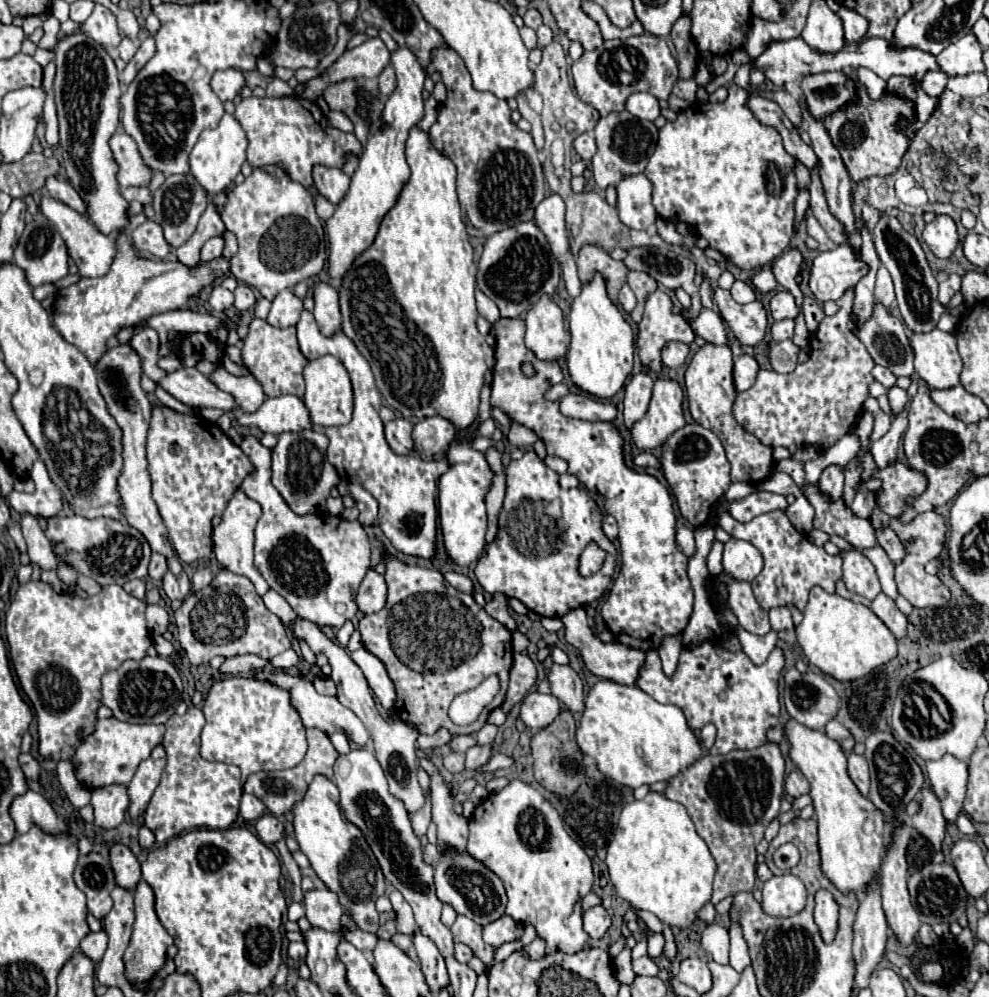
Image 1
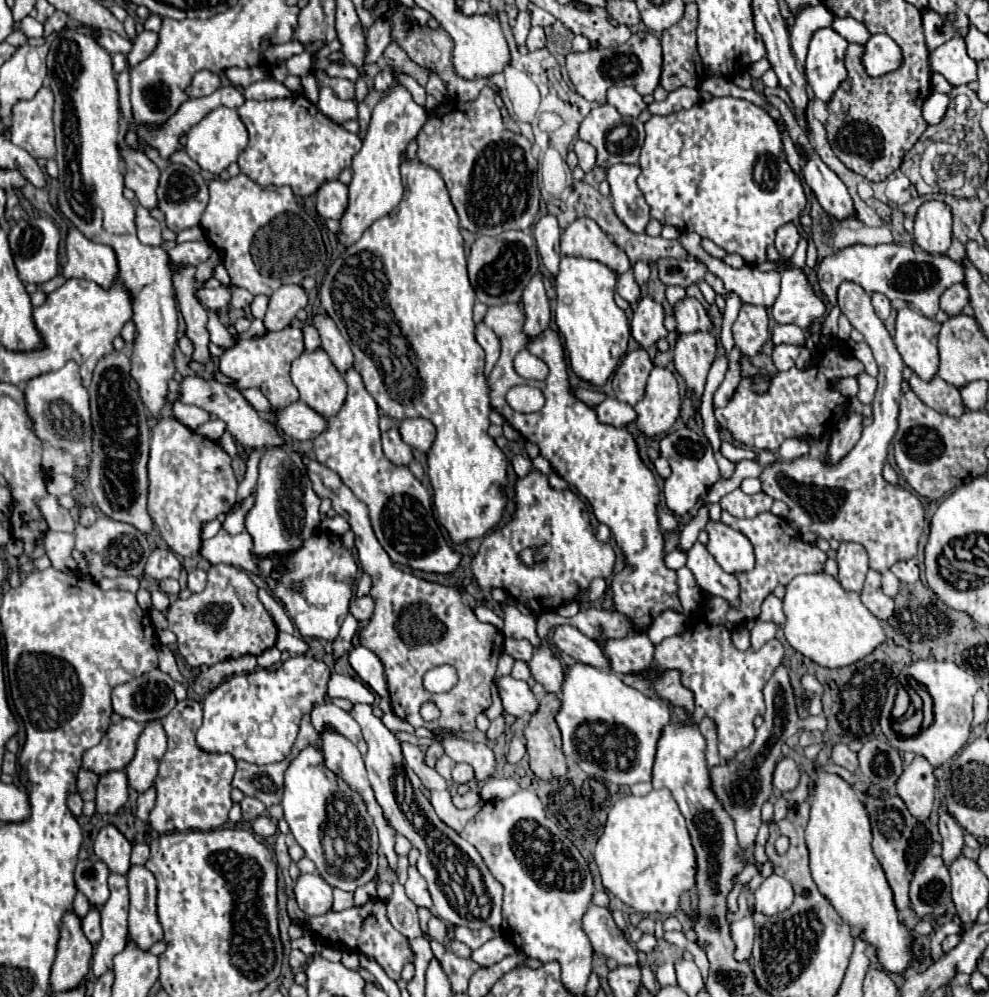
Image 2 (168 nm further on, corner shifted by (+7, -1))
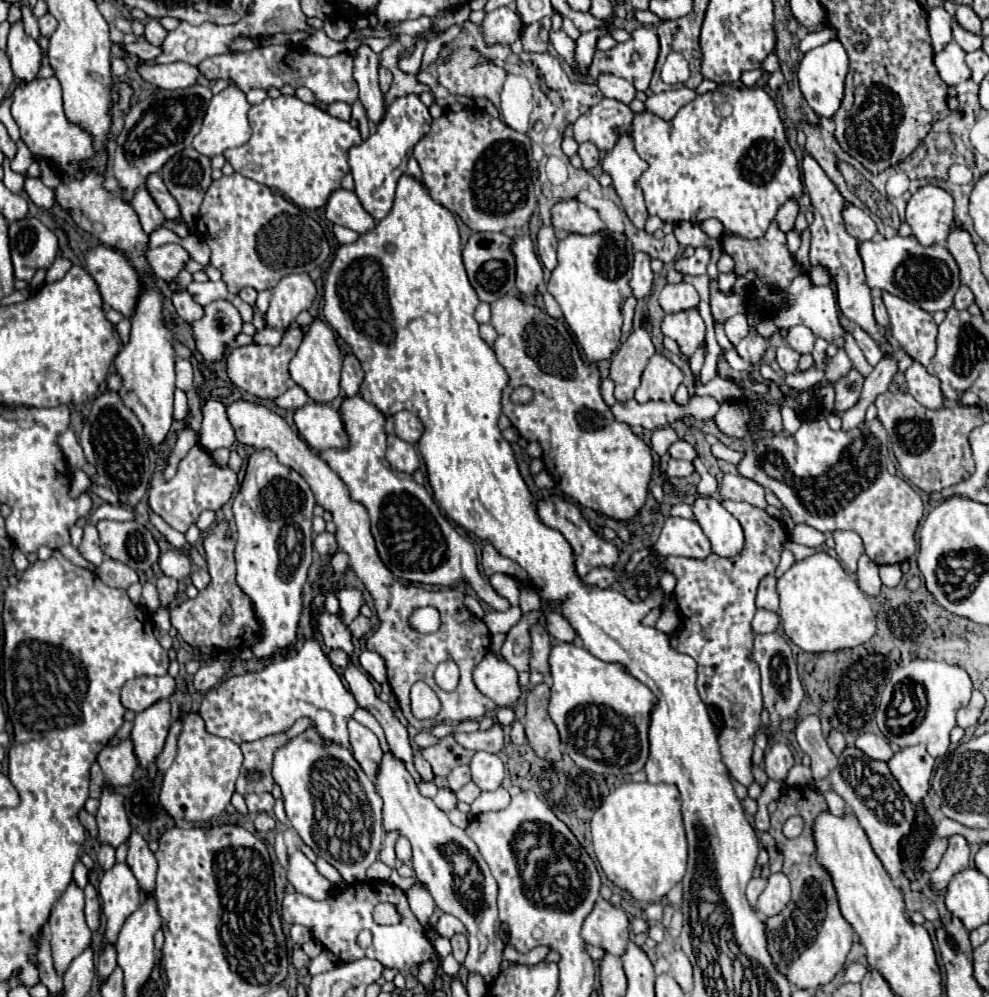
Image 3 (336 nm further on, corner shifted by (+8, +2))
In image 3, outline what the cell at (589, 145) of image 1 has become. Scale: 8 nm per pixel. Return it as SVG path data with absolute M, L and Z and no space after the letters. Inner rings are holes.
M581 143L579 145L579 157L583 161L583 169L591 171L601 161L601 151L593 143Z

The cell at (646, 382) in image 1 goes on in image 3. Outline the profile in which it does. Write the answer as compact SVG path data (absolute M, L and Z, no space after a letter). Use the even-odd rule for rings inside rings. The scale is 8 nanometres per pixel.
M637 327L627 341L619 347L619 351L611 357L611 373L609 377L615 383L615 399L627 401L633 397L639 387L641 375L649 359L655 355L655 347L645 327Z

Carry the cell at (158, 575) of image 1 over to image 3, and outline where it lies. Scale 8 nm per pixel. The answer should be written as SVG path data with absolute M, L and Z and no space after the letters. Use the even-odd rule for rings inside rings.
M169 549L169 551L161 553L159 569L163 571L163 575L181 581L191 573L191 559L187 557L187 553L183 553L179 549Z

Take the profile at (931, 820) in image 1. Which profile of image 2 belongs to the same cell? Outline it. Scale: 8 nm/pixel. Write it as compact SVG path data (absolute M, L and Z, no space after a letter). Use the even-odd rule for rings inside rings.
M916 756L912 764L904 766L904 772L896 780L896 794L906 802L910 814L914 814L914 818L920 822L926 822L932 812L934 790L934 766L924 756Z

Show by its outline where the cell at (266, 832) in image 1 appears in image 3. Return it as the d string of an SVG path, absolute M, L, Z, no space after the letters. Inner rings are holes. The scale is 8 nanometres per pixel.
M259 813L257 817L255 817L255 829L257 831L273 831L275 829L275 825L277 825L277 819L273 817L273 815L267 815L267 813Z

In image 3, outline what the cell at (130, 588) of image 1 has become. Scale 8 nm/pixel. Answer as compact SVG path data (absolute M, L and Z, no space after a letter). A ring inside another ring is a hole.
M105 557L101 565L97 565L95 573L109 587L127 589L127 587L131 587L133 583L139 581L139 577L137 577L137 573L133 569L129 569L127 565L119 563L119 561L113 561L109 557Z

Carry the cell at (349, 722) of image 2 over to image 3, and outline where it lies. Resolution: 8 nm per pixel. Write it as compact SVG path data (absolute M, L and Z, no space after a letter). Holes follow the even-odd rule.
M349 719L349 735L353 737L351 745L353 745L355 761L361 765L361 769L365 771L365 775L369 779L375 779L377 763L383 755L379 739L375 737L373 731L369 731L365 725L357 723L355 719Z

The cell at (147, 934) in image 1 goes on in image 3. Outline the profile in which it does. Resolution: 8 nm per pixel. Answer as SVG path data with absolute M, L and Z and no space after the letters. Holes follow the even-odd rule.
M131 833L131 837L129 837L127 865L133 871L135 879L139 881L141 895L149 897L153 893L153 883L155 883L155 875L157 875L157 861L155 861L155 855L149 851L147 841L139 833Z

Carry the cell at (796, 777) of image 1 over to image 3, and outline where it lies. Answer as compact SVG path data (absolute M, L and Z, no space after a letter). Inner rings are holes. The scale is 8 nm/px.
M771 743L771 747L765 753L765 771L769 779L773 781L785 781L789 769L795 765L793 753L783 743Z

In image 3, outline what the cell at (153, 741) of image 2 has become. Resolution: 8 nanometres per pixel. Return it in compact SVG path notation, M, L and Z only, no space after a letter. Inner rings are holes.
M159 701L149 709L137 713L133 721L133 751L137 755L139 767L149 767L157 755L163 751L169 727L171 727L171 709L169 701Z

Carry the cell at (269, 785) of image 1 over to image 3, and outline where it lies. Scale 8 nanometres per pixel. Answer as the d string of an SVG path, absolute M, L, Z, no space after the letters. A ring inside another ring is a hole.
M301 717L287 733L271 735L271 737L253 741L253 743L241 743L243 765L239 771L235 791L241 795L271 793L273 785L275 785L271 767L273 767L273 755L275 755L277 747L283 747L289 739L305 733L311 727L313 727L313 721L309 717Z

